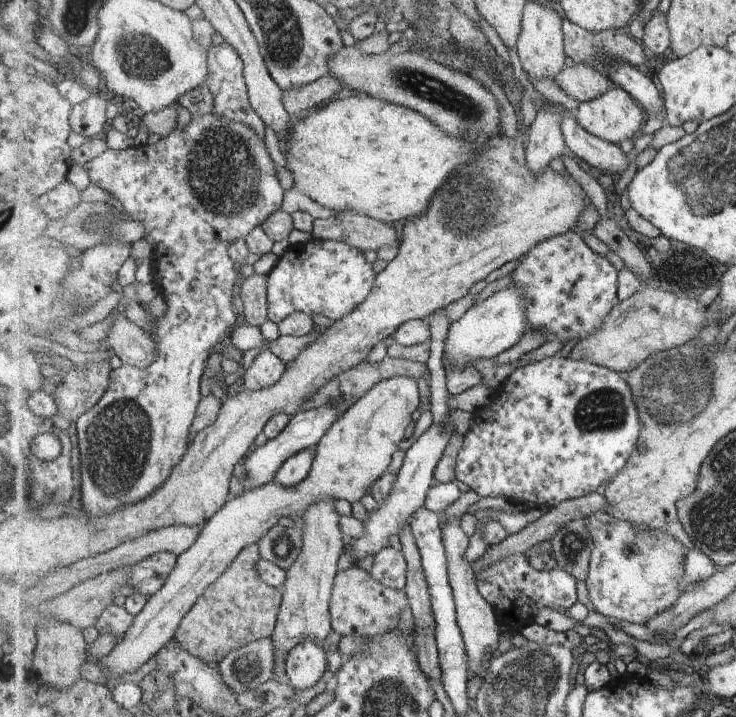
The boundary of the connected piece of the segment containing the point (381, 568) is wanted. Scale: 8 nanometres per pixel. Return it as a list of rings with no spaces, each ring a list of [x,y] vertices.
[[[390,546],[380,550],[374,556],[370,572],[377,582],[389,588],[404,590],[407,586],[408,562],[402,550]]]

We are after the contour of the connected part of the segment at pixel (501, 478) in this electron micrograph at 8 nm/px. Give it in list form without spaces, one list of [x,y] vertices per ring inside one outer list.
[[[559,355],[515,369],[497,393],[494,401],[487,407],[474,411],[474,424],[465,435],[463,450],[459,452],[457,479],[475,490],[477,494],[481,494],[483,498],[487,498],[487,496],[501,498],[503,496],[508,501],[517,502],[526,507],[545,506],[550,508],[566,500],[578,499],[599,490],[603,484],[613,480],[626,467],[635,448],[638,447],[639,436],[642,435],[644,427],[635,392],[628,380],[621,378],[617,373],[617,371],[593,364],[588,360],[573,360],[570,356],[562,358]]]

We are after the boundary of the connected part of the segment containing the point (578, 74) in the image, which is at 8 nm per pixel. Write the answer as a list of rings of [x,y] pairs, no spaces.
[[[591,64],[565,66],[554,80],[569,97],[580,103],[601,98],[612,87],[607,75],[603,76]]]

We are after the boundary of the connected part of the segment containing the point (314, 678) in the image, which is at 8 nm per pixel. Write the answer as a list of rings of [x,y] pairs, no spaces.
[[[315,642],[299,644],[287,658],[286,674],[296,690],[309,690],[327,672],[327,654],[322,646]]]

